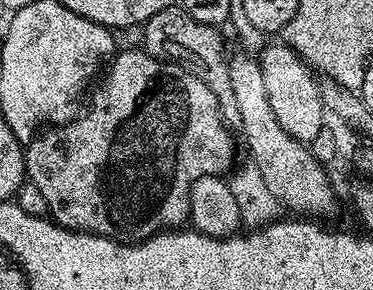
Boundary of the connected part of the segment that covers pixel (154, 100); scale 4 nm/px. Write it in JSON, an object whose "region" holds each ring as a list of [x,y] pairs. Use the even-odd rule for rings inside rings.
{"region":[[[139,47],[127,49],[124,53],[123,50],[116,52],[102,77],[94,86],[95,94],[91,97],[91,106],[88,107],[87,113],[80,112],[74,121],[69,121],[66,125],[44,128],[42,132],[26,142],[26,180],[30,185],[41,190],[41,196],[45,198],[47,204],[47,212],[55,224],[65,225],[68,229],[94,231],[103,234],[104,237],[112,237],[114,241],[134,243],[152,237],[154,233],[160,231],[180,228],[190,215],[190,188],[193,187],[194,181],[202,176],[230,174],[236,164],[235,141],[231,138],[232,130],[223,122],[223,115],[219,112],[219,106],[215,104],[213,91],[209,91],[209,87],[205,87],[205,83],[201,83],[201,79],[197,79],[197,75],[193,75],[187,69],[182,69],[169,61],[159,61],[155,57],[150,57]]]}

